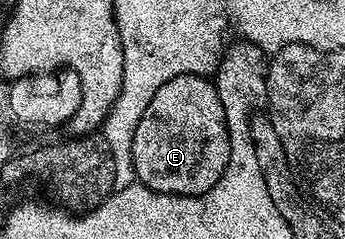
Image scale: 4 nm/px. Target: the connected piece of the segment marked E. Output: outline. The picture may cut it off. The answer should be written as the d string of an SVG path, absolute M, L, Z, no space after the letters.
M180 74L172 82L164 82L156 90L156 98L148 102L148 110L136 125L136 135L132 138L132 166L137 183L148 186L160 194L173 196L199 196L224 174L230 157L226 111L220 102L220 94L213 79L196 74Z

